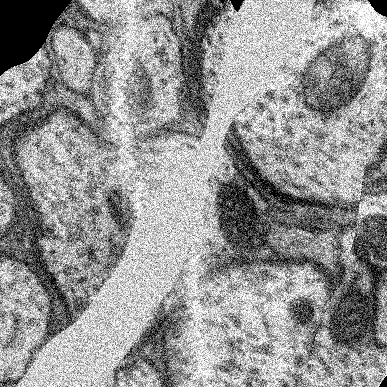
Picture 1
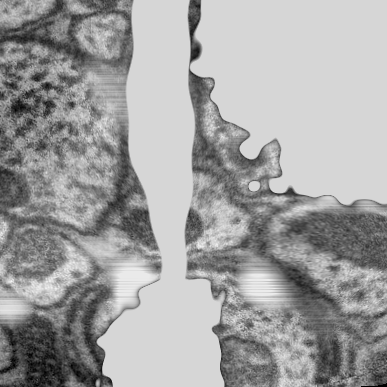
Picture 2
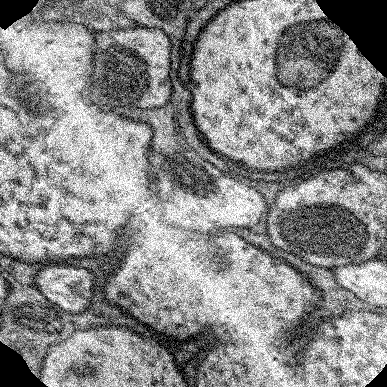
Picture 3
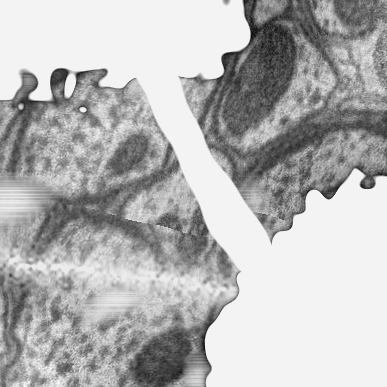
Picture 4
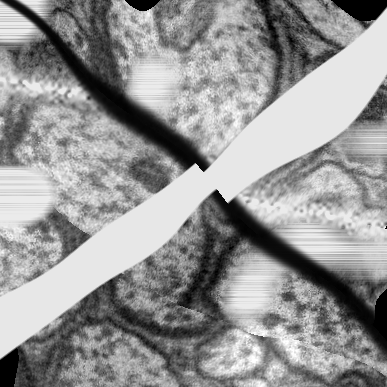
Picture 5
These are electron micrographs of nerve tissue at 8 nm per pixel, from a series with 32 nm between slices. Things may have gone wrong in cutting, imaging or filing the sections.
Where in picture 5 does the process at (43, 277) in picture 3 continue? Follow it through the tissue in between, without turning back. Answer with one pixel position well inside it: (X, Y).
(230, 352)

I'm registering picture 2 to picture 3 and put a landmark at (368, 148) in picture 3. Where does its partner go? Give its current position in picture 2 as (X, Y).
(336, 330)

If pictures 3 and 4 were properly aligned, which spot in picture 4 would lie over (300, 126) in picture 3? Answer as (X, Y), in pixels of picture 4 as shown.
(300, 179)

